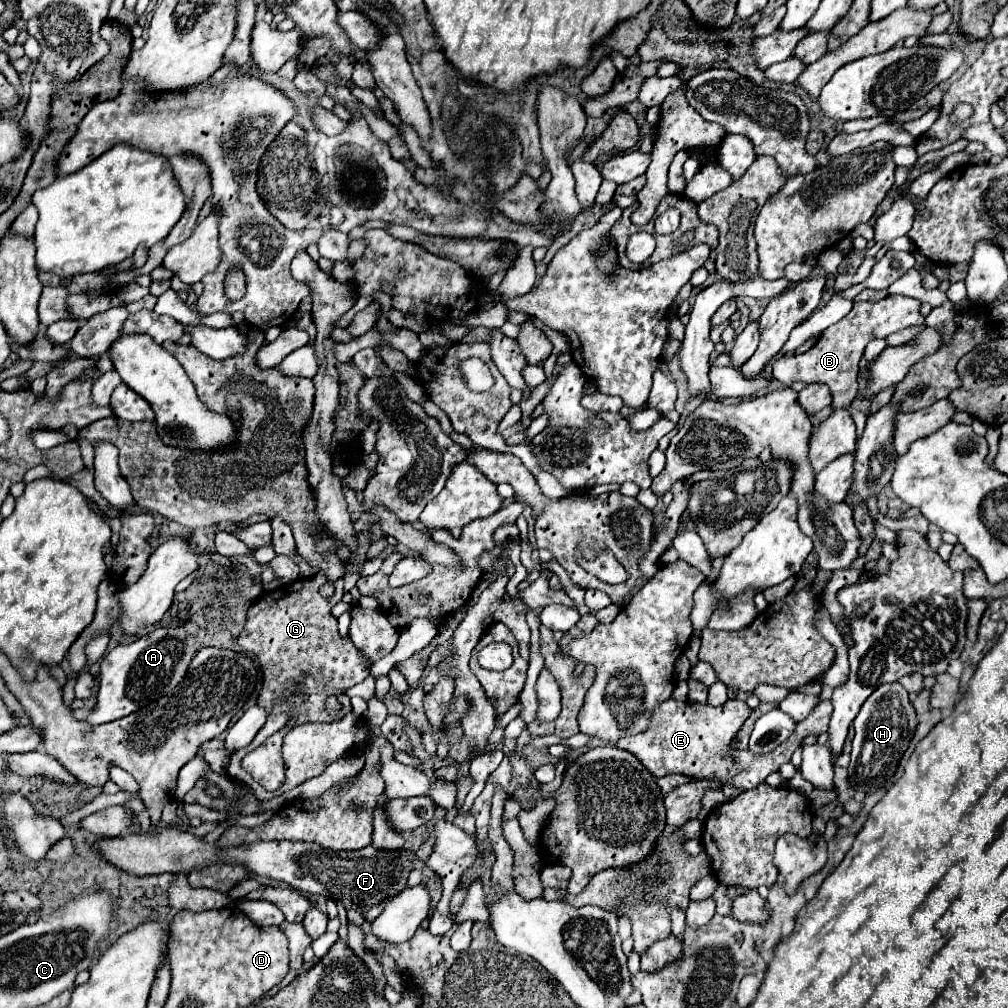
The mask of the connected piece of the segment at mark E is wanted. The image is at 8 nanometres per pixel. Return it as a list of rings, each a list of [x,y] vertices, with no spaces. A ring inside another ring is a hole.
[[[667,699],[659,709],[655,709],[647,731],[639,735],[623,737],[623,741],[615,743],[615,747],[623,747],[635,753],[635,757],[639,757],[639,761],[643,761],[643,765],[649,767],[649,771],[655,777],[681,773],[681,775],[691,775],[695,779],[717,779],[723,781],[723,785],[735,785],[747,791],[747,789],[755,789],[759,783],[763,783],[763,777],[767,777],[769,773],[777,771],[783,763],[787,763],[793,751],[797,749],[797,745],[801,745],[801,741],[807,735],[811,733],[821,735],[827,731],[827,723],[831,717],[831,701],[821,701],[809,713],[807,719],[795,725],[795,731],[785,741],[785,745],[779,745],[773,753],[767,755],[753,755],[751,751],[731,753],[729,743],[741,729],[741,725],[751,711],[747,703],[739,699],[729,699],[719,707],[691,703],[691,701],[679,703],[675,699]]]

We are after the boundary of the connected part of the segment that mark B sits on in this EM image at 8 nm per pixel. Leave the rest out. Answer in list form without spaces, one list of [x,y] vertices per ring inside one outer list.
[[[887,295],[885,299],[877,303],[869,301],[855,301],[853,309],[847,317],[843,317],[839,323],[831,325],[821,333],[817,343],[801,353],[791,357],[781,357],[773,361],[773,379],[781,381],[783,385],[791,385],[795,381],[803,383],[825,383],[831,389],[833,395],[833,407],[847,407],[855,395],[857,395],[857,365],[863,357],[863,349],[871,339],[877,337],[889,337],[891,333],[897,333],[911,325],[923,325],[925,319],[919,313],[921,303],[911,297],[903,295]]]

